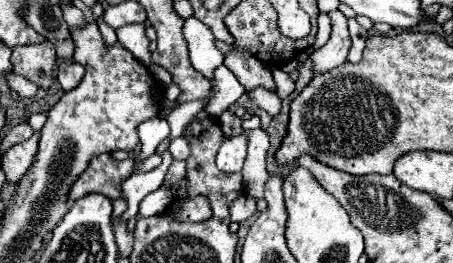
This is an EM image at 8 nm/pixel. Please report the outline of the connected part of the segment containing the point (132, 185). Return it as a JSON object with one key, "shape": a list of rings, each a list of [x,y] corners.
{"shape":[[[166,151],[164,153],[164,161],[160,167],[148,171],[148,173],[138,173],[138,175],[130,175],[124,183],[122,183],[122,193],[126,195],[126,201],[128,201],[128,207],[138,207],[140,201],[150,195],[152,191],[160,189],[162,183],[164,183],[164,175],[168,171],[172,163],[172,157],[170,153]]]}

